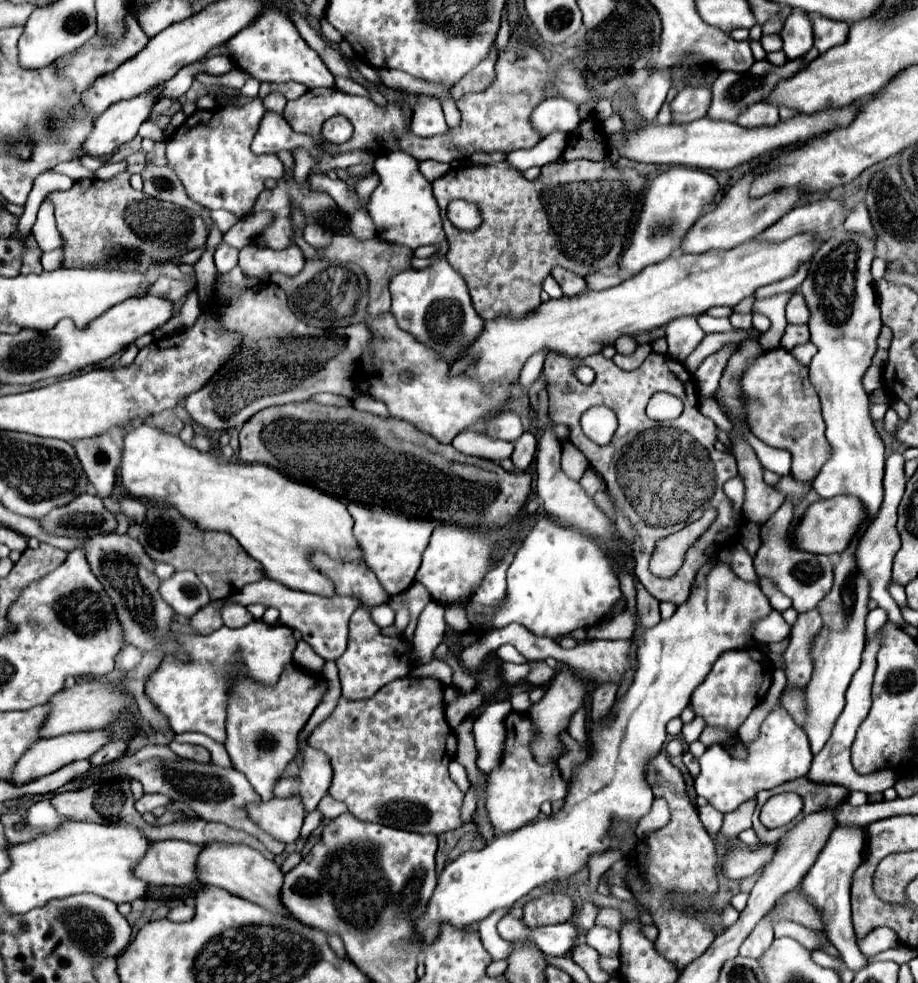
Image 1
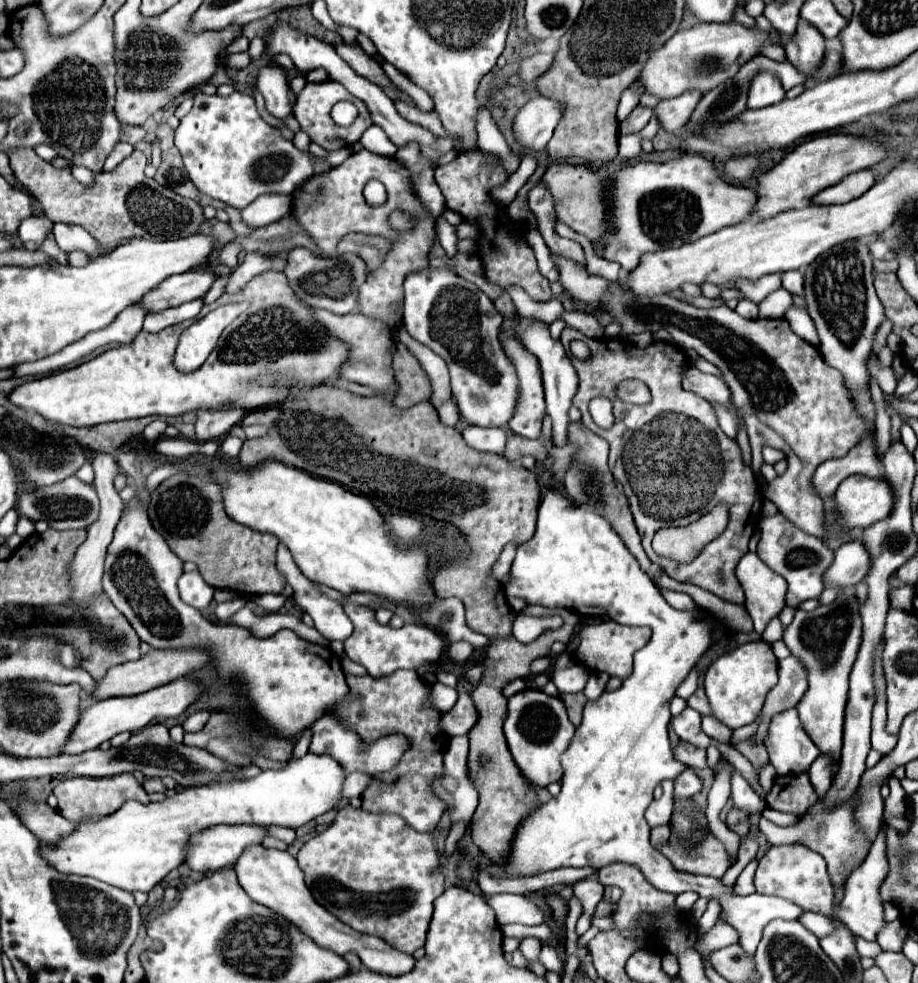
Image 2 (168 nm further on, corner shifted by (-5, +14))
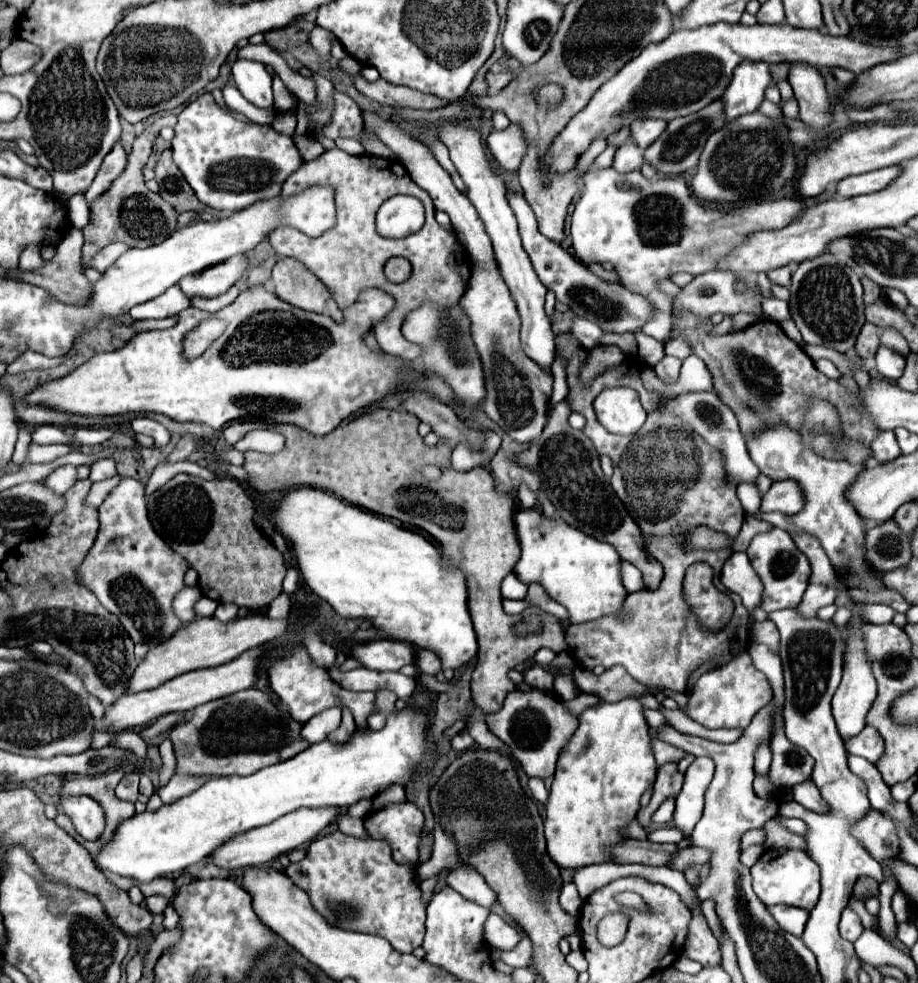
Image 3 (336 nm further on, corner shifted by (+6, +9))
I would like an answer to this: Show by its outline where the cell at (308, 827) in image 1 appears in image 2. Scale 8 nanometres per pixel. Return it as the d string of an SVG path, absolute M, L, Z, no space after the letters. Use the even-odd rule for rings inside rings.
M352 772L348 774L348 778L344 780L344 790L342 790L342 798L352 798L352 796L360 796L362 790L368 784L368 776L364 776L362 772Z

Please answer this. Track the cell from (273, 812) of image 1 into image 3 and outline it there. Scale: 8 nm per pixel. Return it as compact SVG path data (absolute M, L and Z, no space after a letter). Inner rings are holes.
M413 705L393 713L387 717L385 725L379 731L373 731L369 727L365 729L355 729L349 741L345 743L335 743L331 739L315 743L295 755L293 759L275 763L271 767L265 767L249 777L241 775L229 775L229 777L213 777L205 785L201 785L197 791L191 795L179 799L173 805L163 805L157 813L141 813L135 815L127 821L123 821L109 845L103 847L103 851L97 857L97 867L113 871L123 877L133 877L141 883L147 883L159 875L171 875L177 871L183 871L207 857L227 843L229 839L261 827L269 825L275 819L301 809L301 807L325 807L325 805L339 805L339 807L349 807L361 799L371 799L373 795L379 795L381 791L387 791L393 785L407 787L409 783L415 781L415 777L421 775L421 771L427 771L435 765L437 761L437 749L431 739L429 731L429 717L423 709L417 709Z

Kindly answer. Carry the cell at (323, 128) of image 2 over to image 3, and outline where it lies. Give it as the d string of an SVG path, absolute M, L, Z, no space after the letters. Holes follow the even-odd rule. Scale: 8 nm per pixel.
M335 91L335 113L333 121L323 127L321 137L337 139L337 137L355 137L363 133L363 117L361 109L351 97Z

